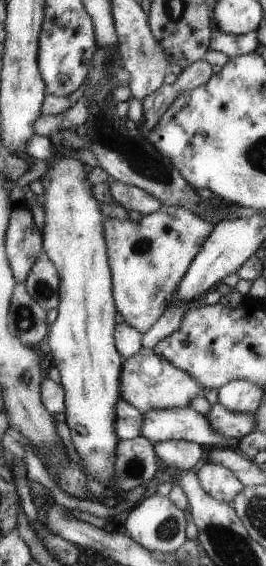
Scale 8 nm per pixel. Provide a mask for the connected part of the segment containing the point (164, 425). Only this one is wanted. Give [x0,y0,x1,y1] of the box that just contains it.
[141,406,238,449]

